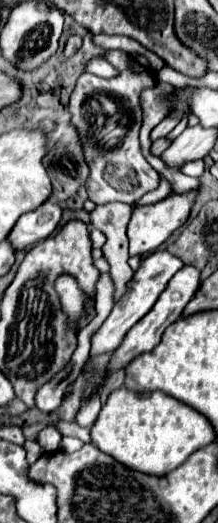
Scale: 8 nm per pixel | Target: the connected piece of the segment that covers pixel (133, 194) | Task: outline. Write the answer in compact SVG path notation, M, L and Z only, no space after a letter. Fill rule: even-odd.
M105 51L103 59L107 59L117 71L117 77L111 79L101 79L97 75L91 73L83 73L77 79L77 85L71 93L71 123L75 125L81 143L83 143L83 153L85 153L85 161L91 169L91 175L87 179L87 193L89 199L97 205L101 203L111 203L111 201L123 201L123 203L135 203L137 199L141 199L147 191L155 189L159 185L159 175L157 171L145 161L143 153L141 153L141 145L139 145L139 131L141 131L141 123L143 123L143 109L141 109L141 101L139 95L143 89L147 87L155 87L157 79L153 75L153 71L141 71L137 73L131 67L131 57L125 51ZM103 175L121 175L123 181L135 177L137 185L133 185L131 189L115 189Z

